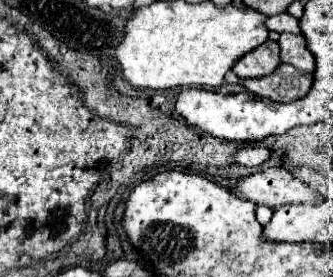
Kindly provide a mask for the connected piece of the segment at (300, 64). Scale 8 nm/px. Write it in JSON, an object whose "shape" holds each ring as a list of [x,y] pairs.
{"shape":[[[282,32],[278,44],[280,44],[280,60],[284,64],[294,66],[302,74],[314,76],[314,72],[316,72],[316,58],[306,48],[306,40],[302,38],[302,34]]]}

